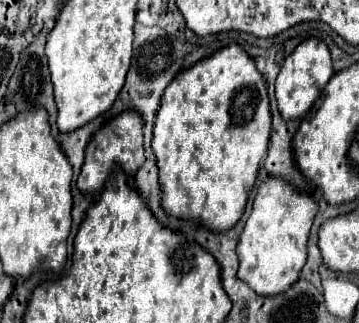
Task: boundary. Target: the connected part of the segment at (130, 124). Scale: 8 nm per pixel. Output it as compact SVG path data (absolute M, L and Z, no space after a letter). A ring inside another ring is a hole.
M128 109L128 111L122 111L118 117L114 117L100 131L94 133L94 137L90 139L90 143L86 147L84 165L82 165L82 171L78 177L78 189L82 193L98 193L104 187L104 181L110 175L114 163L120 163L126 175L132 175L138 171L138 167L144 163L142 127L144 127L144 123L142 123L142 117L138 115L138 111Z

